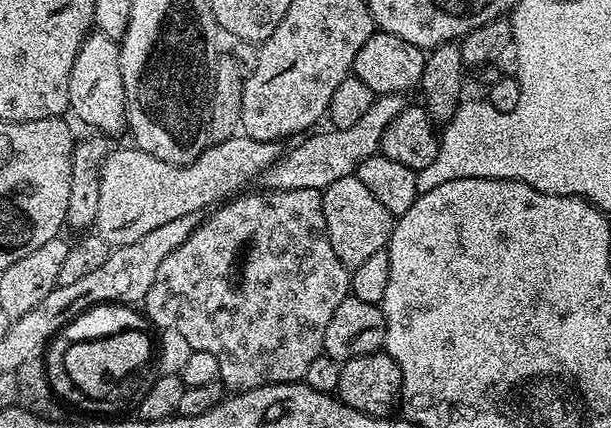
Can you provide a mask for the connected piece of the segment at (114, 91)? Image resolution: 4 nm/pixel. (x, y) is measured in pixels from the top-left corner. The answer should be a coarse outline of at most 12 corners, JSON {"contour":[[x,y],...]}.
{"contour":[[94,30],[71,65],[69,111],[124,132],[118,40]]}

